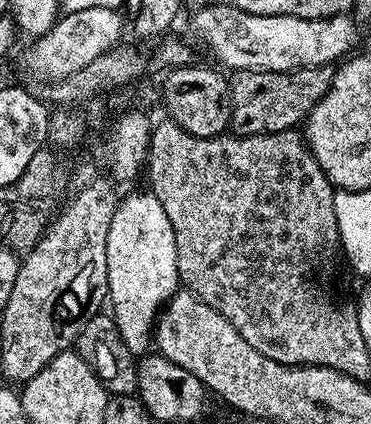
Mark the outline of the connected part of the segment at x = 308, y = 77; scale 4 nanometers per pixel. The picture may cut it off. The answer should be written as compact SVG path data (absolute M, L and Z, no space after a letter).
M321 66L318 68L297 68L295 72L261 72L259 70L240 70L235 73L236 81L233 79L230 84L230 100L234 105L232 108L232 119L230 121L230 128L233 133L242 136L261 136L267 132L287 132L297 127L296 123L307 121L312 113L312 108L327 94L335 78L337 69L332 66Z

